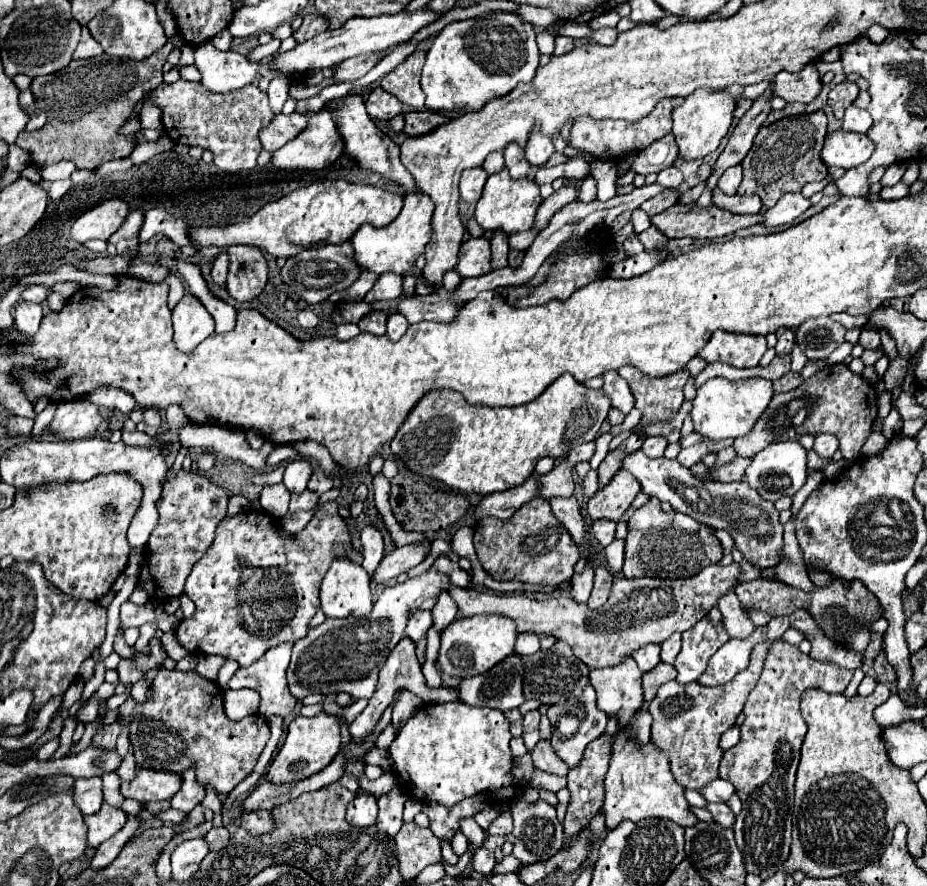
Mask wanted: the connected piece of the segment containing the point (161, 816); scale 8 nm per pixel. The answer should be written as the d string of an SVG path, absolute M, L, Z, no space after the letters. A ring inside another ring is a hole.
M166 810L166 812L158 812L158 814L154 814L158 820L162 820L162 822L166 822L166 824L170 824L172 822L172 826L176 826L178 822L182 822L184 818L186 818L186 814L180 814L180 812L176 812L176 810Z

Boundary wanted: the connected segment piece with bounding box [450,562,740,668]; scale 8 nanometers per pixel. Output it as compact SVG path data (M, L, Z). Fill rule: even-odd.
M740 564L730 566L708 566L692 578L680 580L660 580L660 578L616 578L608 604L600 610L588 610L588 606L578 606L568 594L536 600L528 594L490 594L478 592L474 588L450 586L450 596L458 606L462 616L476 614L500 614L512 618L518 632L534 632L538 636L554 636L564 640L576 658L580 658L588 668L606 668L624 662L638 648L646 644L660 644L674 632L684 632L698 620L702 620L712 606L718 604L732 588L736 588L740 576Z

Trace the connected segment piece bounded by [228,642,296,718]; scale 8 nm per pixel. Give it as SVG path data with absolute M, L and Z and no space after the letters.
M284 642L280 646L270 648L264 654L264 658L256 660L252 666L238 668L236 674L232 676L230 684L228 684L232 690L236 690L236 688L252 688L252 690L256 690L262 696L262 704L260 704L258 714L264 716L264 718L270 718L274 714L276 716L288 716L292 712L292 708L296 706L296 698L290 694L288 686L286 686L286 668L288 668L288 662L290 662L290 650L292 650L290 642Z

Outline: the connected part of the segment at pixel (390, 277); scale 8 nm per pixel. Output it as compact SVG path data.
M384 272L382 274L382 294L376 292L368 292L366 294L366 302L376 302L376 300L392 300L400 296L400 276L392 274L392 272Z

